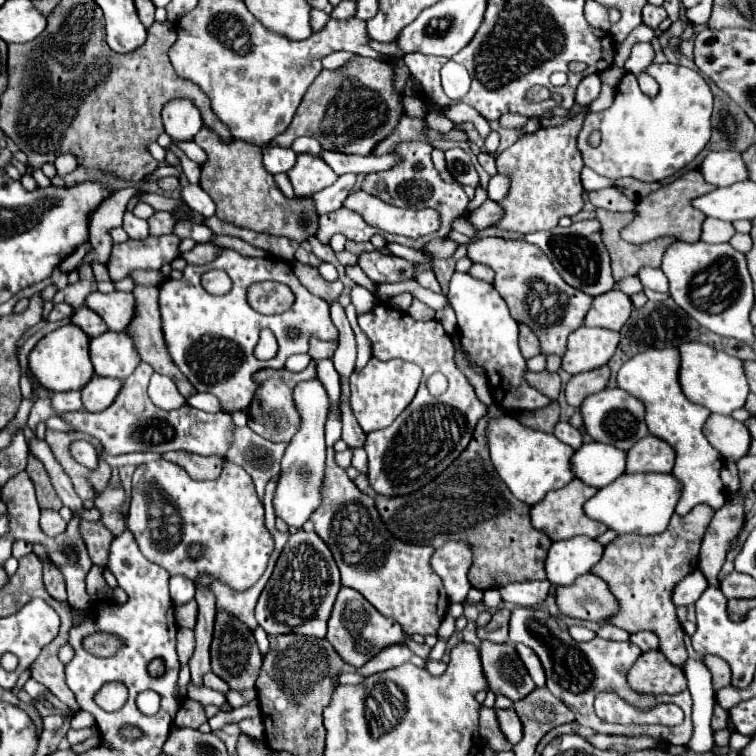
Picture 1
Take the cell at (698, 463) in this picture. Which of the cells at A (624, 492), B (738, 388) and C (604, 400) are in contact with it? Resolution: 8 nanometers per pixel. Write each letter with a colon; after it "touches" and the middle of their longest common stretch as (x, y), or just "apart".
A: touches (681, 491)
B: touches (681, 387)
C: touches (641, 400)

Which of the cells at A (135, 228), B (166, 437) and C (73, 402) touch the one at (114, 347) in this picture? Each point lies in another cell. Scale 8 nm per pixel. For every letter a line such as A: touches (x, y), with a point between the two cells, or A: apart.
A: apart
B: touches (119, 378)
C: apart

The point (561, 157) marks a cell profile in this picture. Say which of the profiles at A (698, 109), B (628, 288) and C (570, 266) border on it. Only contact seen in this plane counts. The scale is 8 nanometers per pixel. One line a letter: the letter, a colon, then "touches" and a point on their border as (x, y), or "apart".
A: touches (576, 140)
B: apart
C: touches (539, 230)

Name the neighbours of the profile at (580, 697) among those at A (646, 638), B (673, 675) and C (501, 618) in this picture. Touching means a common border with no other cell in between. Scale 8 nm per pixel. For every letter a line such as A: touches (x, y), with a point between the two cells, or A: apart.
A: touches (636, 645)
B: touches (647, 693)
C: touches (508, 624)

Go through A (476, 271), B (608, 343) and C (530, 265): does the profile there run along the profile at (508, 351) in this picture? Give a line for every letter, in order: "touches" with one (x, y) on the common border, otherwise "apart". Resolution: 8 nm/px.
A: touches (479, 278)
B: apart
C: touches (505, 303)

